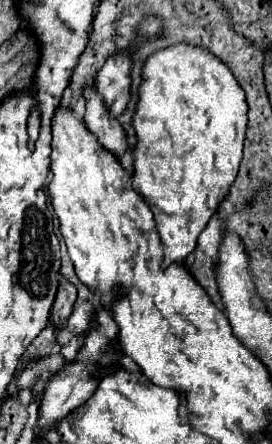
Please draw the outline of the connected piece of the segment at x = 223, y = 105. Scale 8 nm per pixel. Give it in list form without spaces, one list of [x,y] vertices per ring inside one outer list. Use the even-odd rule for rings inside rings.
[[[175,44],[173,48],[165,48],[155,52],[143,66],[143,84],[139,88],[139,108],[133,116],[133,126],[139,138],[139,144],[135,146],[133,158],[135,158],[135,170],[133,170],[133,186],[135,192],[139,192],[143,196],[143,200],[149,204],[155,222],[157,222],[157,232],[161,238],[161,246],[163,246],[163,264],[169,266],[173,262],[185,262],[187,256],[195,250],[197,244],[197,236],[203,232],[203,228],[207,226],[209,218],[217,212],[219,204],[225,200],[225,196],[229,194],[235,176],[239,172],[239,164],[243,158],[243,138],[245,138],[245,128],[247,128],[247,102],[245,102],[245,94],[241,92],[241,86],[237,84],[237,80],[233,80],[233,74],[229,72],[229,68],[225,68],[225,64],[219,64],[219,60],[215,56],[209,56],[209,52],[205,52],[203,48],[193,48],[193,46],[185,46],[185,44]]]

